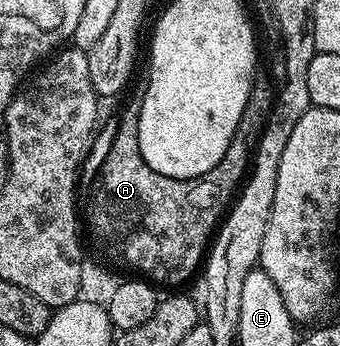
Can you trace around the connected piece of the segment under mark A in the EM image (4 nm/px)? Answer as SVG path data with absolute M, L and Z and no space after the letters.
M134 74L131 80L131 86L128 88L127 95L133 100L126 105L122 111L119 111L121 118L121 135L117 135L117 143L113 143L113 151L109 151L109 159L105 162L105 167L101 167L101 171L97 171L97 179L93 179L93 183L89 183L89 187L85 187L85 208L79 212L79 215L89 215L89 231L83 236L84 242L93 250L92 258L97 263L104 265L110 269L116 269L120 272L124 268L130 269L130 276L136 277L140 269L148 272L148 282L159 285L166 283L169 289L173 289L176 283L181 283L184 279L189 279L193 275L193 270L202 266L203 260L207 255L207 248L210 246L211 240L223 218L228 212L231 204L234 202L235 196L238 194L239 188L242 186L243 180L246 178L247 172L251 167L251 147L241 147L241 143L231 141L231 145L227 145L227 153L223 153L221 163L215 165L215 169L211 169L205 175L200 175L194 179L172 179L171 177L163 177L159 173L155 173L155 169L151 169L151 165L147 165L147 161L143 161L143 157L139 153L139 141L137 140L137 122L139 121L139 113L141 112L141 98L147 93L148 78L144 74Z

